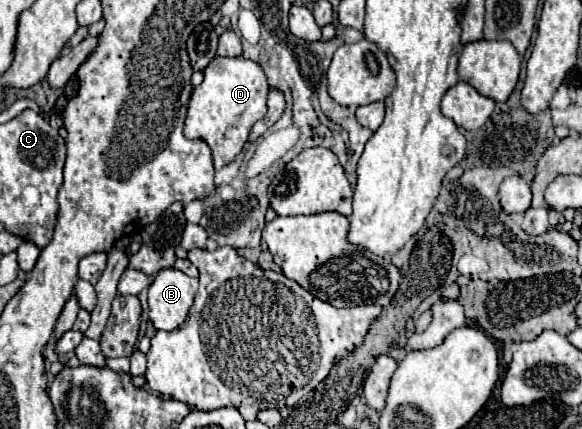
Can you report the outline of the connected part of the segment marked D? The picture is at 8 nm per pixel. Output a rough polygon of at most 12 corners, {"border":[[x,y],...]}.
{"border":[[212,58],[186,138],[222,168],[266,114],[268,82],[246,60]]}

